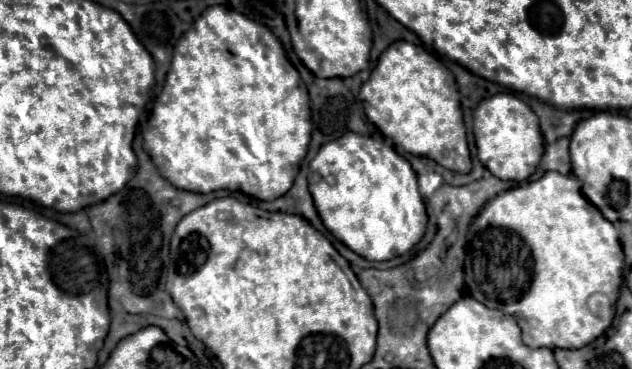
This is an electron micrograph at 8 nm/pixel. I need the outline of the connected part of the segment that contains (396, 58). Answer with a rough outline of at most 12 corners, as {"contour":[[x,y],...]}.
{"contour":[[404,40],[360,100],[398,150],[470,172],[452,72]]}

